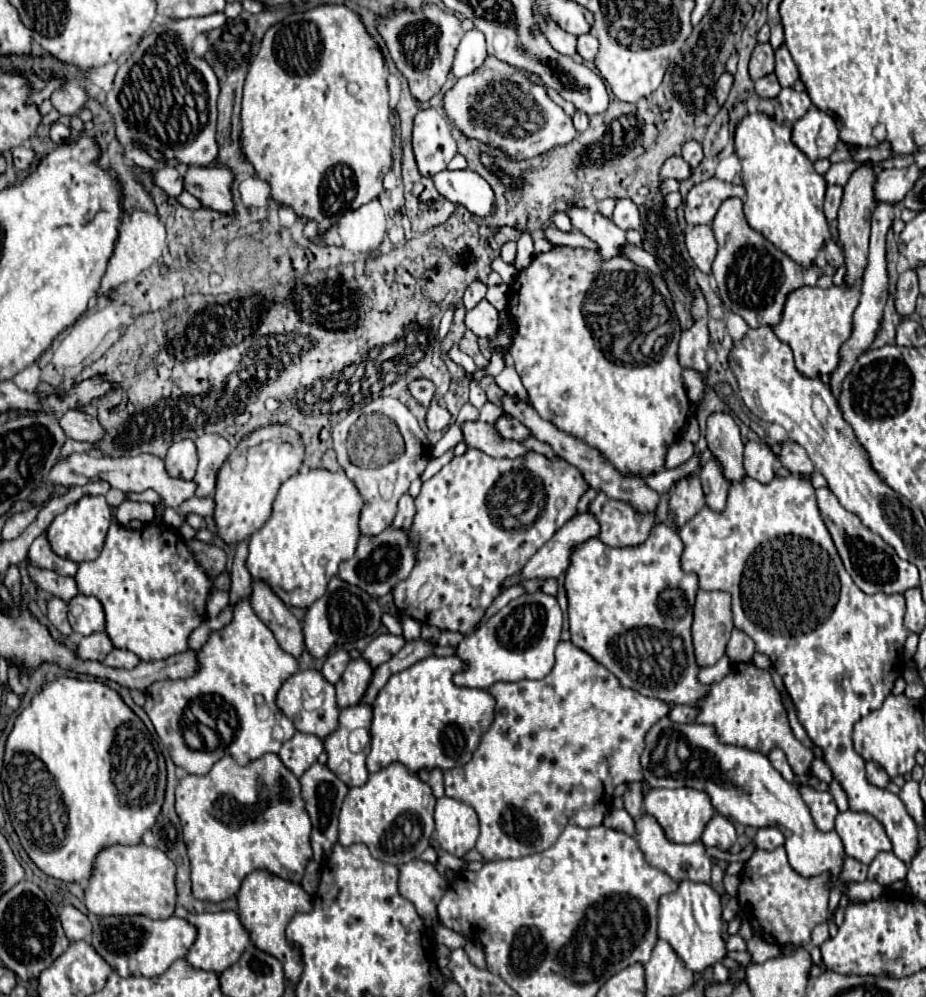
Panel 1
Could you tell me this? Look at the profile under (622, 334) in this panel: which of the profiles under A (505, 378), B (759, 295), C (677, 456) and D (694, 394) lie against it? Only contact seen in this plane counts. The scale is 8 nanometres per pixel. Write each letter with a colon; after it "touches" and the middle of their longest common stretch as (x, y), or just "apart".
A: touches (521, 380)
B: apart
C: touches (667, 450)
D: touches (685, 386)

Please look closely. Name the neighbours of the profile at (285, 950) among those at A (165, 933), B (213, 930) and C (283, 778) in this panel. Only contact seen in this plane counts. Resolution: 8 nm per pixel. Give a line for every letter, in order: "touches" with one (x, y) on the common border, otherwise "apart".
A: apart
B: touches (243, 926)
C: touches (268, 872)

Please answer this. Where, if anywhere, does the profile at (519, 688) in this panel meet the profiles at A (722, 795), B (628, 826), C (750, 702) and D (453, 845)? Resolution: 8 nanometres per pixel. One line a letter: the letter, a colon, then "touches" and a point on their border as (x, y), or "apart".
A: touches (643, 747)
B: touches (605, 814)
C: touches (616, 676)
D: touches (474, 810)

